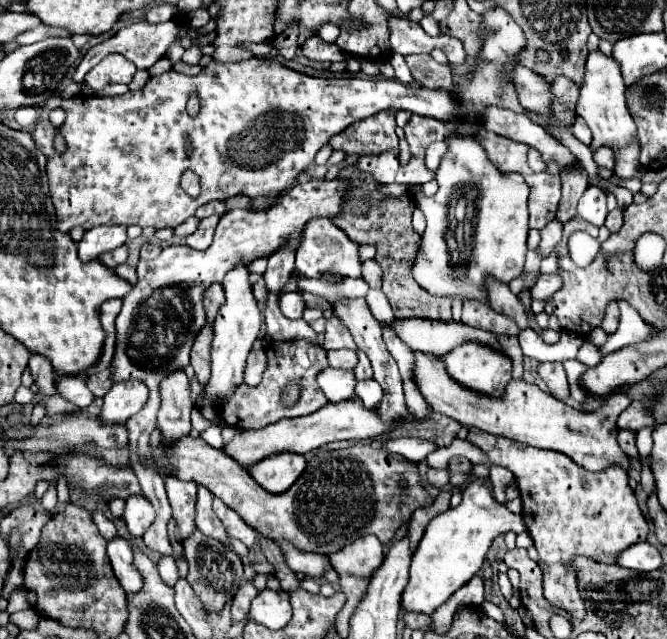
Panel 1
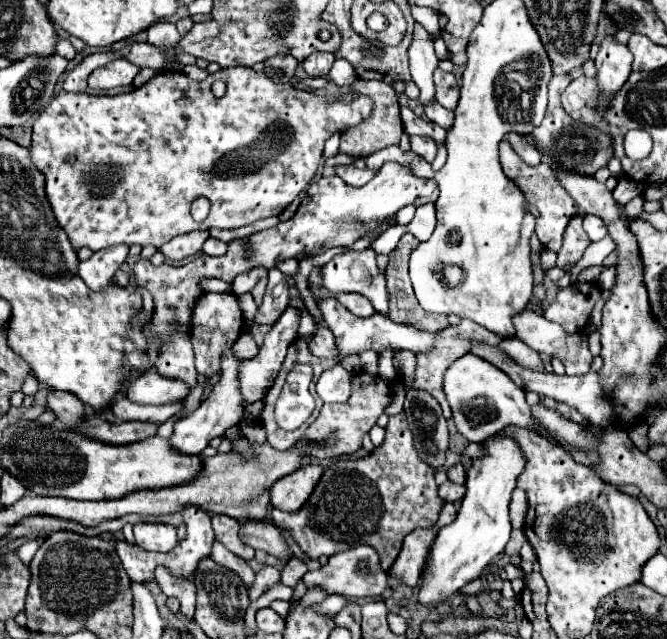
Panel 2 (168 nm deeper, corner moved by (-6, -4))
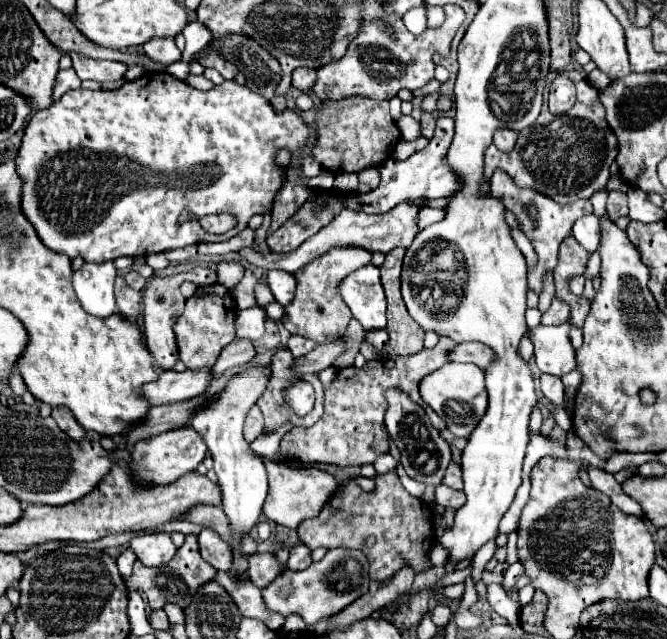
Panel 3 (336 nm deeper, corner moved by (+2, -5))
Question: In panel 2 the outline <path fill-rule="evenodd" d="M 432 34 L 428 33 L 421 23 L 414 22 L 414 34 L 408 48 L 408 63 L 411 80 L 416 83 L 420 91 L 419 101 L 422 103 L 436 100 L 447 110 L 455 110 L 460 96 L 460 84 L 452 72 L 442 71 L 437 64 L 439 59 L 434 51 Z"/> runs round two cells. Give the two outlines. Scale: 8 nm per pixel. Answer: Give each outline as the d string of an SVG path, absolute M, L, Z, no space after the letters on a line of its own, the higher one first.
M414 22L414 34L408 48L408 63L411 80L419 88L418 100L422 103L434 100L433 72L438 67L439 59L433 45L432 34L421 23Z
M439 67L433 72L435 84L434 100L447 110L455 110L460 96L460 84L452 72L446 73Z

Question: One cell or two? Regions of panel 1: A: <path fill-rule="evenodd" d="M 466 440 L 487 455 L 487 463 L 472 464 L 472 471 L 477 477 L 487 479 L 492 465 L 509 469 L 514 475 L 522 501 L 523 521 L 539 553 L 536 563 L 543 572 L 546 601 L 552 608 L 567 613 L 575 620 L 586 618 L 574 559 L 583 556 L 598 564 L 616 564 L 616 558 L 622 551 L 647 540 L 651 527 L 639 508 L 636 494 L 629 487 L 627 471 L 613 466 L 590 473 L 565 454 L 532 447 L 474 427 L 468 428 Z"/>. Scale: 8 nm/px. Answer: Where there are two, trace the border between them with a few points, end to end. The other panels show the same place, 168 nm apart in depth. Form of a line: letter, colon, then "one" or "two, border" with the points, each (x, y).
A: one

